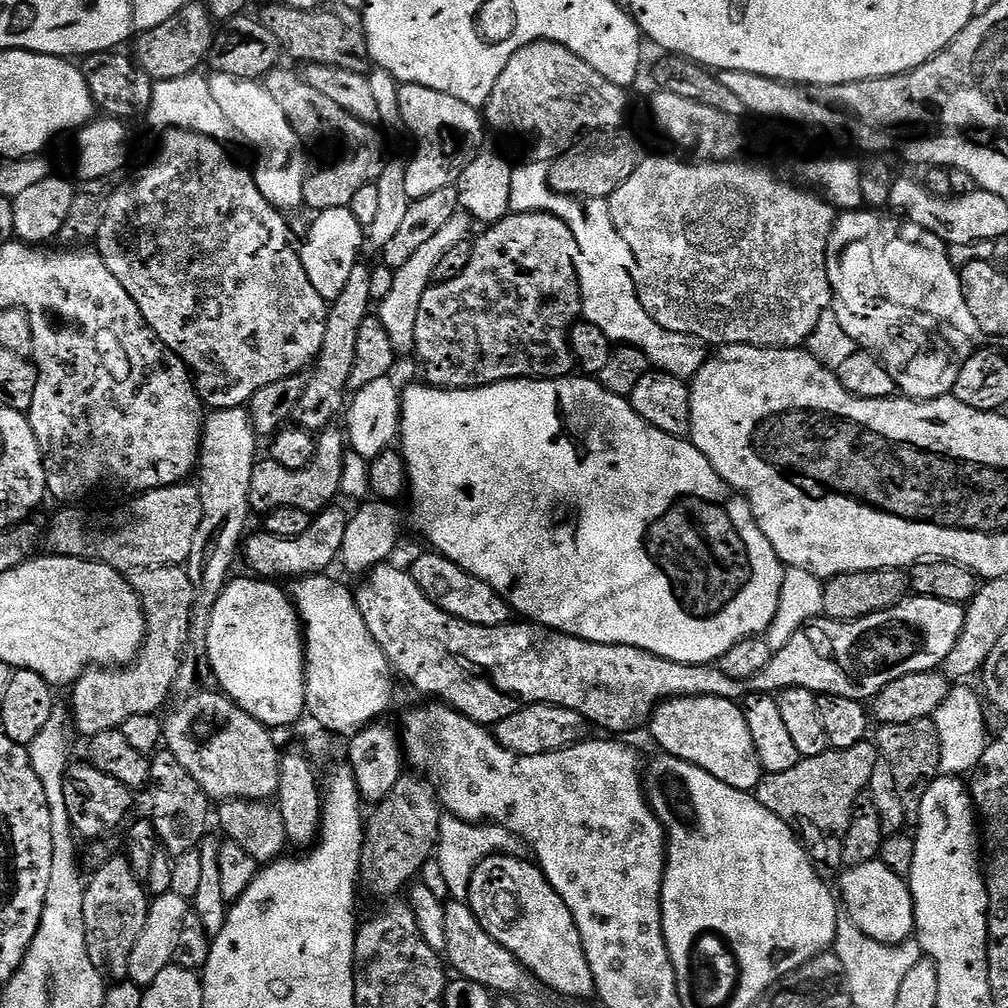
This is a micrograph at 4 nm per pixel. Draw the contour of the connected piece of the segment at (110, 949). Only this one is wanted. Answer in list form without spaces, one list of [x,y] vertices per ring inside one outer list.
[[[114,854],[96,872],[84,886],[82,898],[82,918],[86,930],[86,946],[90,962],[108,982],[128,980],[130,970],[130,950],[138,942],[138,934],[146,923],[150,903],[150,893],[145,881],[137,878],[130,866],[127,855]]]

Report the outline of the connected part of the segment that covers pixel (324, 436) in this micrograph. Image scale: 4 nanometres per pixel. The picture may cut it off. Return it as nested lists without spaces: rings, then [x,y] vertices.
[[[339,427],[325,428],[319,433],[316,441],[314,458],[302,470],[290,471],[286,466],[274,462],[271,458],[257,459],[254,470],[250,474],[250,494],[248,506],[253,513],[267,514],[279,508],[306,510],[310,513],[323,512],[333,503],[332,500],[341,495],[343,468],[346,465],[346,436]]]

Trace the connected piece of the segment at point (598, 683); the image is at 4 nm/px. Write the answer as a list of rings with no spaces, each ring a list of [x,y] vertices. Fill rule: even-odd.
[[[385,562],[376,565],[371,572],[363,577],[364,580],[360,584],[360,589],[355,589],[354,595],[358,610],[362,610],[362,618],[366,622],[366,626],[370,630],[370,634],[380,646],[388,660],[391,661],[393,669],[397,673],[400,672],[417,688],[420,692],[429,692],[429,697],[443,698],[447,703],[460,709],[464,715],[476,720],[485,726],[495,726],[501,720],[510,718],[510,714],[514,714],[518,709],[524,707],[525,704],[557,704],[563,708],[569,708],[582,714],[589,721],[592,720],[600,728],[609,728],[609,733],[620,734],[616,732],[628,732],[631,728],[636,728],[639,724],[647,725],[651,721],[653,712],[656,711],[656,705],[673,697],[673,696],[717,696],[718,698],[726,698],[727,700],[739,701],[745,695],[746,688],[748,692],[771,692],[779,694],[786,688],[805,688],[817,694],[824,696],[841,696],[842,698],[854,698],[861,702],[867,701],[873,696],[877,696],[881,690],[890,682],[894,682],[898,678],[902,678],[906,674],[914,674],[915,672],[934,672],[943,665],[945,658],[950,654],[950,650],[954,650],[954,642],[958,642],[958,634],[962,634],[962,626],[964,625],[965,609],[954,602],[942,602],[938,598],[930,598],[929,596],[918,596],[915,594],[909,595],[907,598],[898,601],[893,608],[887,608],[881,612],[870,614],[866,618],[858,618],[857,620],[829,620],[827,618],[817,618],[804,627],[797,630],[794,638],[790,638],[790,642],[786,642],[786,646],[781,652],[773,655],[770,666],[766,666],[766,670],[762,670],[756,676],[751,676],[748,681],[735,680],[725,674],[719,666],[711,664],[683,664],[680,661],[671,660],[668,657],[662,657],[658,653],[648,652],[646,649],[635,648],[632,645],[626,644],[595,644],[588,642],[577,636],[571,636],[565,632],[554,632],[541,625],[531,622],[513,622],[511,624],[503,624],[502,626],[494,626],[487,628],[486,626],[474,626],[465,620],[454,618],[450,614],[446,614],[434,602],[430,602],[430,598],[426,598],[426,594],[422,594],[422,590],[418,586],[418,582],[414,582],[411,571],[400,568],[395,568],[392,562]]]

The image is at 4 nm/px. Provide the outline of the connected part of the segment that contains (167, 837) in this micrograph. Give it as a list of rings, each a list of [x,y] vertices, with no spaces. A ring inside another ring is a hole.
[[[157,751],[150,761],[150,791],[152,790],[150,819],[163,851],[172,858],[197,851],[210,832],[208,828],[209,796],[204,793],[202,786],[198,786],[198,782],[194,782],[194,778],[190,778],[190,770],[186,770],[186,766],[182,766],[182,762],[178,762],[178,758],[174,758],[172,752]]]

